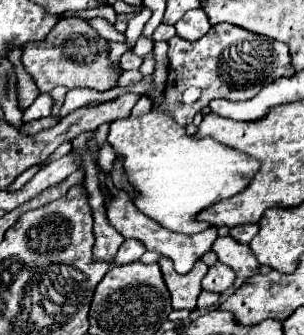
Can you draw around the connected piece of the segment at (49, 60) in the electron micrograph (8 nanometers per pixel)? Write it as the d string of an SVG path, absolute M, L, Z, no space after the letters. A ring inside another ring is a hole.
M65 19L59 21L53 29L51 35L47 35L43 41L33 41L23 47L21 63L25 71L33 77L37 89L41 93L49 93L57 85L65 85L67 89L71 87L91 87L91 89L111 89L117 85L117 77L121 71L115 71L109 67L107 59L107 41L95 33L89 23L83 19Z

